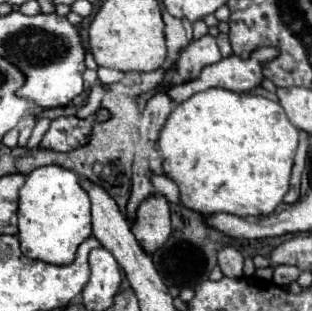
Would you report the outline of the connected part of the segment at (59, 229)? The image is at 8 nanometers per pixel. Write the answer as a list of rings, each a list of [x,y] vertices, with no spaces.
[[[43,166],[27,176],[19,190],[19,232],[21,252],[31,260],[65,266],[71,264],[79,244],[91,236],[89,196],[79,186],[79,176],[61,166]]]

